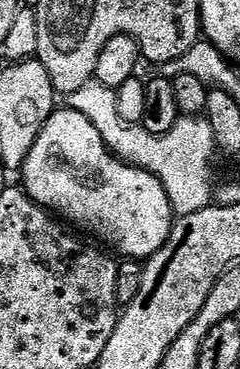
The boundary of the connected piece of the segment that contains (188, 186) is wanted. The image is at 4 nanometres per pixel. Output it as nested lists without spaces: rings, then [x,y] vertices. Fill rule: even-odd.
[[[90,82],[78,92],[68,93],[67,104],[77,113],[86,116],[96,126],[113,155],[127,164],[132,164],[135,168],[143,168],[152,176],[156,176],[157,181],[165,188],[169,205],[173,207],[178,217],[195,214],[199,210],[210,207],[209,163],[213,160],[213,152],[215,153],[215,141],[213,128],[208,119],[185,114],[177,118],[165,131],[148,132],[145,128],[128,128],[123,121],[117,120],[114,96],[117,96],[114,89]]]

